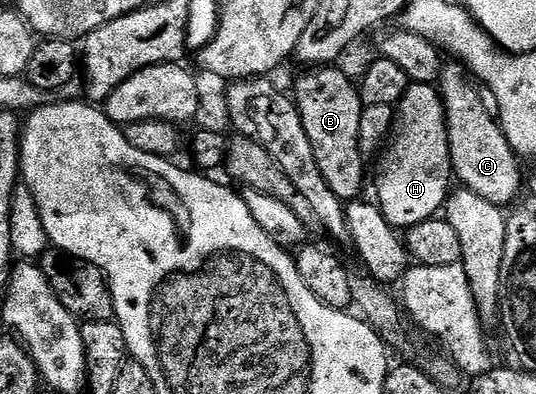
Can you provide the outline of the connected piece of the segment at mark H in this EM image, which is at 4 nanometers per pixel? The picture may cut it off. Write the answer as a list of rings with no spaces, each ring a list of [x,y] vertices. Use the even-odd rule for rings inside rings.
[[[410,83],[400,104],[396,105],[391,139],[381,158],[375,200],[389,224],[398,230],[408,230],[419,222],[434,219],[444,209],[451,191],[449,180],[454,179],[454,174],[449,153],[449,135],[445,125],[445,105],[441,103],[440,91],[434,85]]]

